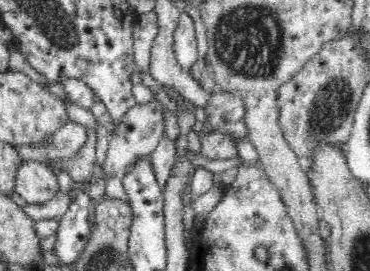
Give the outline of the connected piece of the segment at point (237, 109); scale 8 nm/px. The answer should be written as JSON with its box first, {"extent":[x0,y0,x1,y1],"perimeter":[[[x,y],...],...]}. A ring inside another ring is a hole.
{"extent":[204,91,246,128],"perimeter":[[[221,91],[217,96],[210,97],[210,103],[204,107],[208,122],[212,128],[222,124],[236,123],[244,117],[246,106],[240,94]]]}

